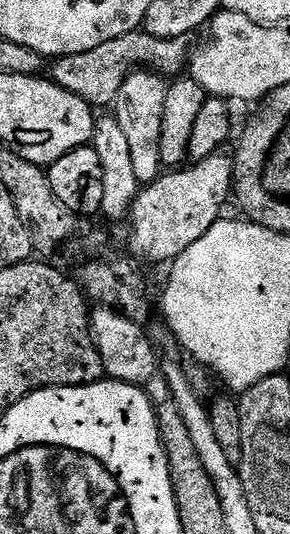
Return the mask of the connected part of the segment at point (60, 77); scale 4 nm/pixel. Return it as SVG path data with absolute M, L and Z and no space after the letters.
M136 30L129 34L121 34L121 38L113 38L109 42L101 42L101 46L93 46L93 50L85 50L85 54L69 54L68 56L60 56L54 61L55 64L49 68L50 79L54 80L57 86L61 86L65 90L69 90L69 94L77 94L77 98L81 98L85 103L91 105L92 109L103 110L106 106L114 105L117 98L117 90L121 90L121 82L130 72L136 70L154 70L164 78L175 78L180 75L179 72L188 67L189 64L189 48L187 52L186 39L178 40L162 40L156 36L150 36L146 30Z

